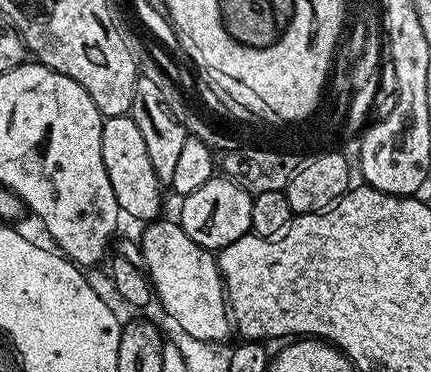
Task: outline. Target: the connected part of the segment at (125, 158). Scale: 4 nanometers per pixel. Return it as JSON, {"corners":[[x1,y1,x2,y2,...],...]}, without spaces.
{"corners":[[131,116,105,118,101,124,101,151,103,152,103,168,107,168,107,176,111,180,111,188,115,192,117,209,122,215,130,214,138,218,141,224,156,219,161,210,161,181,155,176,155,168,151,168,151,156,147,156,147,143,139,128,135,128,135,120]]}

